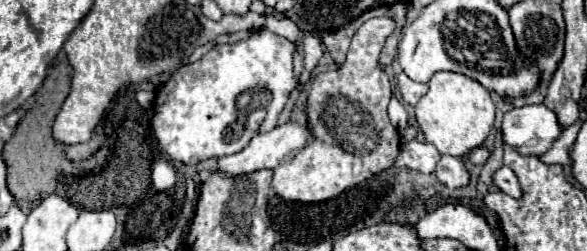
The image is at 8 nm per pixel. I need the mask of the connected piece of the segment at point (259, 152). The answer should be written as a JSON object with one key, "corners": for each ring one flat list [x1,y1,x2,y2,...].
{"corners":[[289,122,285,126,275,126,271,132,265,132,265,134,257,134,253,136,253,140,249,142,249,146,233,156,223,156,217,160,217,172,229,176,229,178,235,178,235,176,241,176,241,174,251,174,251,172,257,172,257,170,263,170,263,168,275,168,279,164,285,164,287,158,293,160,293,156,311,140,311,134,309,134,309,128,307,126,301,126,301,124,295,124,295,122]]}

